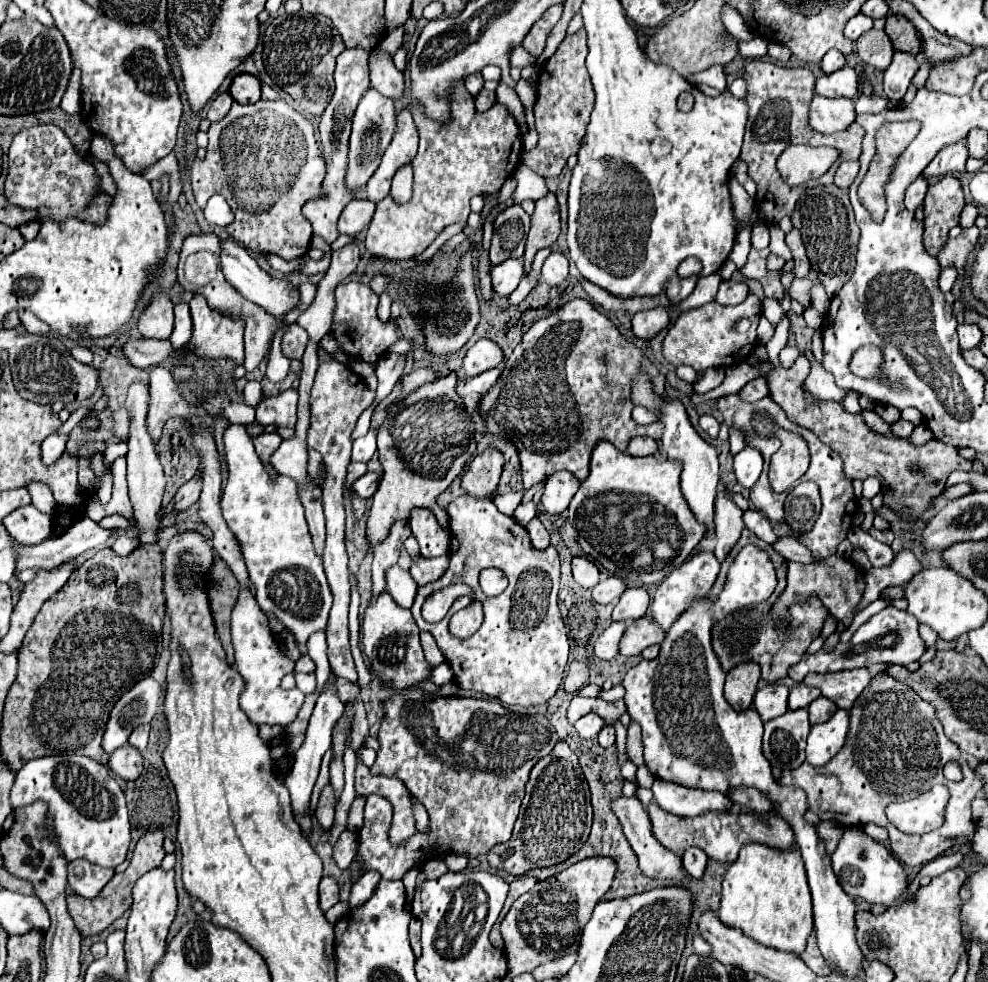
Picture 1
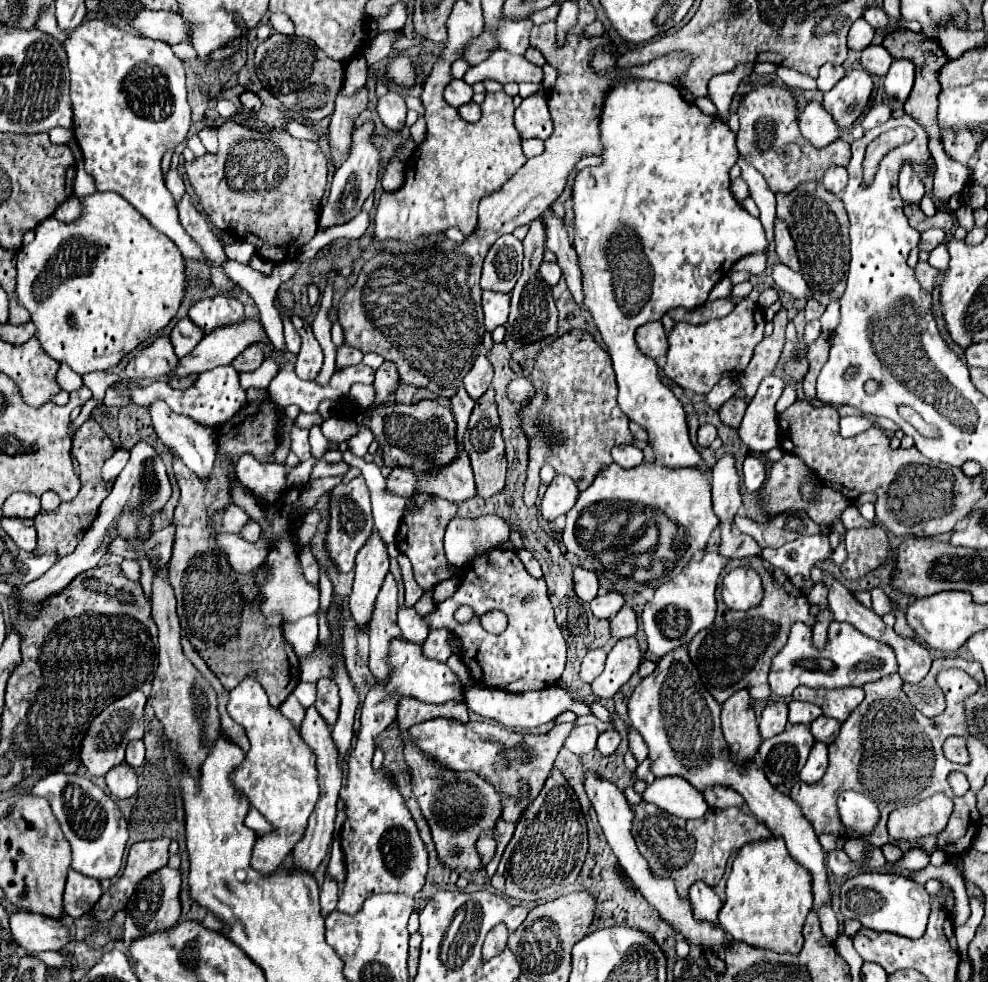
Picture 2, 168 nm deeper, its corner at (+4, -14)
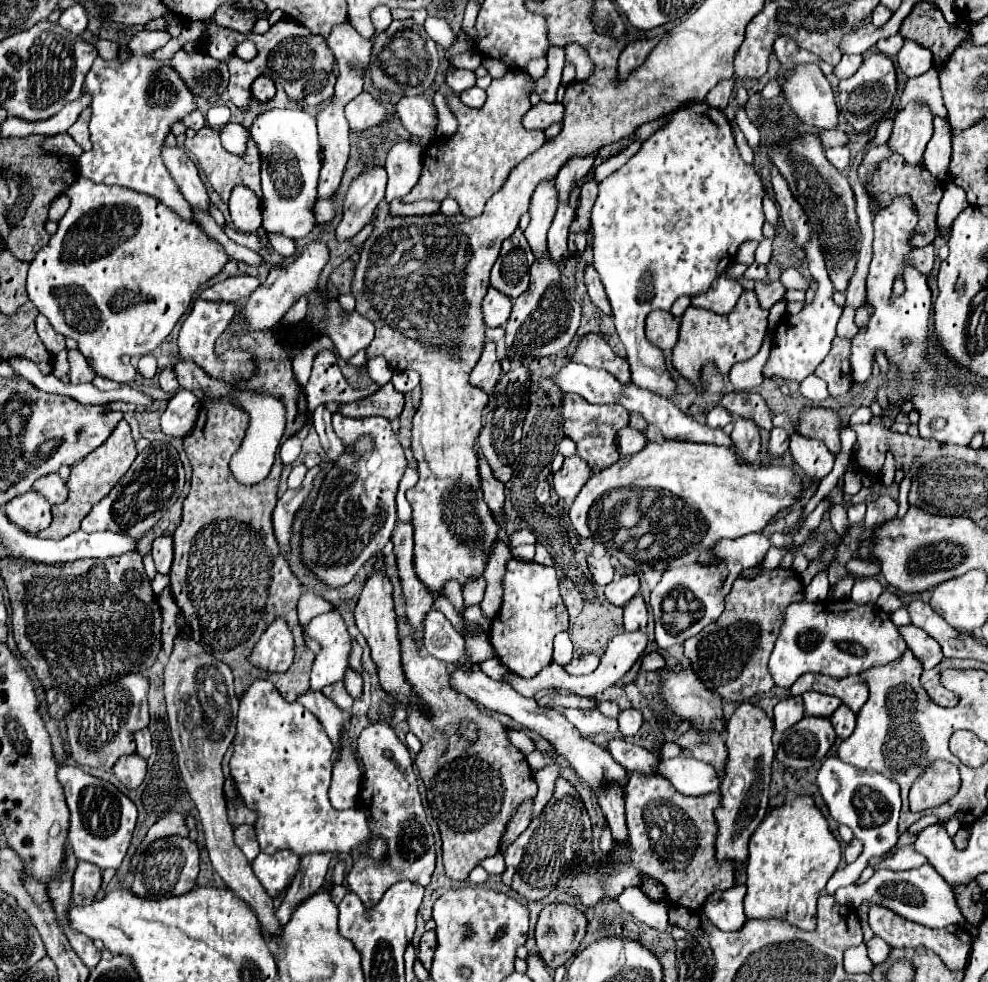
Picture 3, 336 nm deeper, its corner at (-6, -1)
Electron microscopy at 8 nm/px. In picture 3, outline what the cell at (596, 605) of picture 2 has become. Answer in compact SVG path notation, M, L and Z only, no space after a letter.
M624 575L622 579L618 581L612 581L604 587L604 593L606 597L614 603L614 605L626 605L640 589L640 581L636 575Z

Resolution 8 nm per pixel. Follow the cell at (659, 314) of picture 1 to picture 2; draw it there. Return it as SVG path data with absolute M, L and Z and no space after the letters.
M648 322L636 330L636 344L648 358L660 358L668 350L664 326L660 322Z

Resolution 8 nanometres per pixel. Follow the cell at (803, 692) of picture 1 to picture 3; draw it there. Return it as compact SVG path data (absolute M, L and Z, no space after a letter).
M814 691L804 693L802 699L804 699L806 715L814 715L814 717L830 717L842 705L842 701L838 697L814 693Z

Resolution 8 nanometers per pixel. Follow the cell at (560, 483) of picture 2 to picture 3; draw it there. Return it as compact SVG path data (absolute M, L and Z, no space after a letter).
M578 455L566 457L560 471L554 473L554 491L566 503L572 503L590 479L590 467Z

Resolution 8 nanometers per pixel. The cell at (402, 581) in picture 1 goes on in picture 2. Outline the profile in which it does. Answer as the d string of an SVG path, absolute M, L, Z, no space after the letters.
M398 608L398 626L402 630L402 636L410 642L422 644L428 636L428 626L424 624L424 620L418 616L418 612L414 608Z

